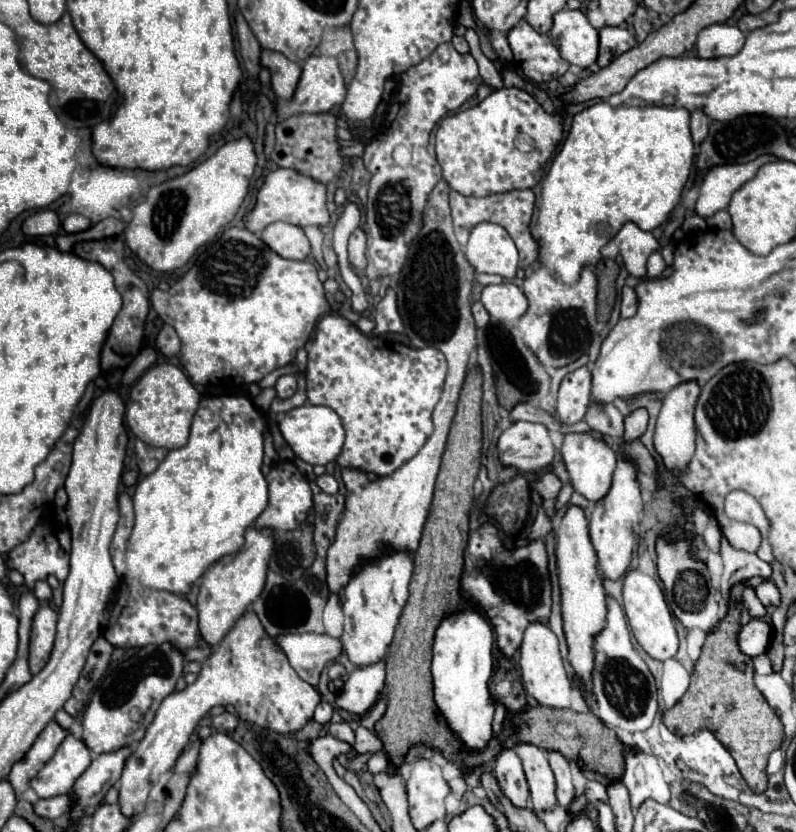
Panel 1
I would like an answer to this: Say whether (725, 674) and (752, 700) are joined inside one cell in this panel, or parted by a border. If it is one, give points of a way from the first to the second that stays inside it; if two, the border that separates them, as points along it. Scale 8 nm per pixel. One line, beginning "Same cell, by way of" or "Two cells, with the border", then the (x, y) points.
Same cell, by way of (740, 684)

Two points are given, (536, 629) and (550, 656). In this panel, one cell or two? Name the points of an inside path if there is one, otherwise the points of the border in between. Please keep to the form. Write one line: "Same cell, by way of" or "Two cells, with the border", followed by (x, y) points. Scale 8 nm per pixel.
Same cell, by way of (540, 644)

